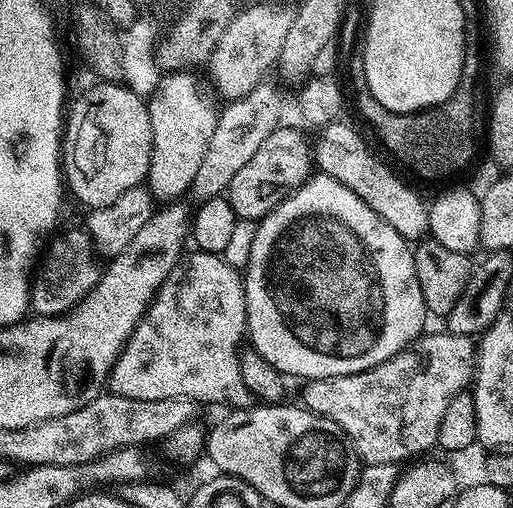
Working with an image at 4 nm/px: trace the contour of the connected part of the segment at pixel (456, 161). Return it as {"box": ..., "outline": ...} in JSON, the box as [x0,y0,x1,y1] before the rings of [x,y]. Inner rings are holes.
{"box":[350,50,478,179],"outline":[[[467,50],[462,76],[448,101],[438,107],[419,111],[412,115],[395,115],[384,109],[376,97],[370,95],[364,73],[364,61],[354,57],[350,63],[350,79],[358,94],[358,111],[374,126],[378,139],[407,167],[422,179],[446,179],[462,171],[474,155],[474,86],[478,83],[478,55]]]}

